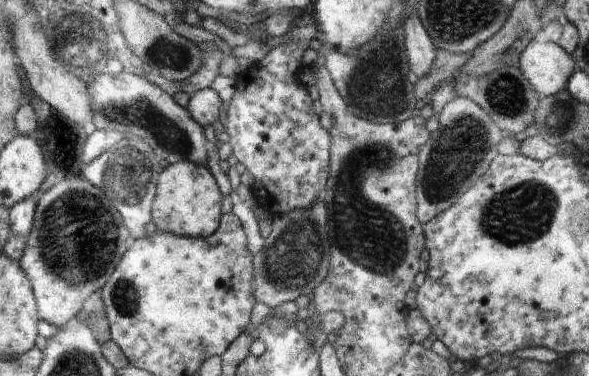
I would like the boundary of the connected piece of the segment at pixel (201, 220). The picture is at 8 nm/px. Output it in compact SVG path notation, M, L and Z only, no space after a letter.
M188 158L169 164L159 177L151 215L157 229L169 231L176 236L207 237L216 233L220 227L221 193L215 177L209 173L205 164L196 164Z

